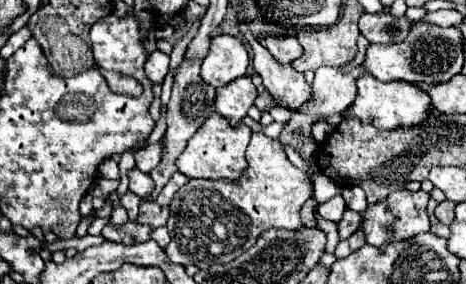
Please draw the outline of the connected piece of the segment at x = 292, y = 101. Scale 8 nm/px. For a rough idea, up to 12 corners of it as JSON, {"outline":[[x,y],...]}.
{"outline":[[241,22],[253,48],[253,68],[289,112],[311,100],[313,88],[301,72],[279,66],[269,50]]}

